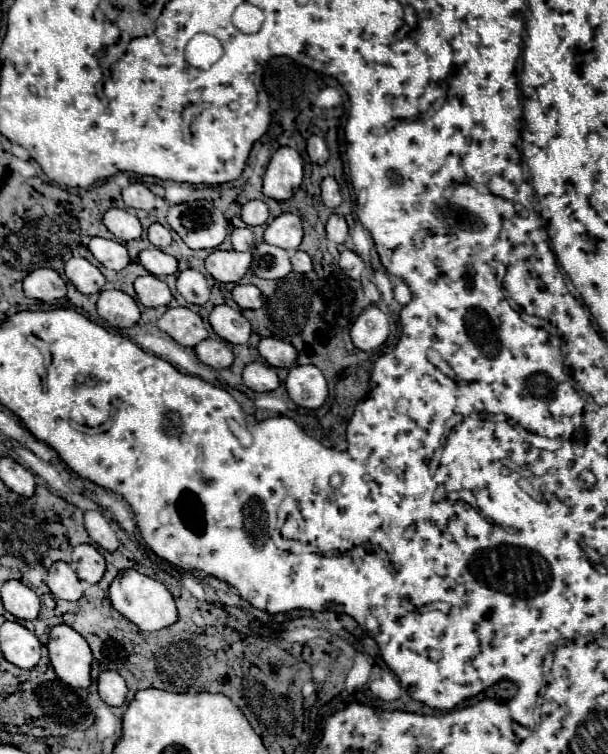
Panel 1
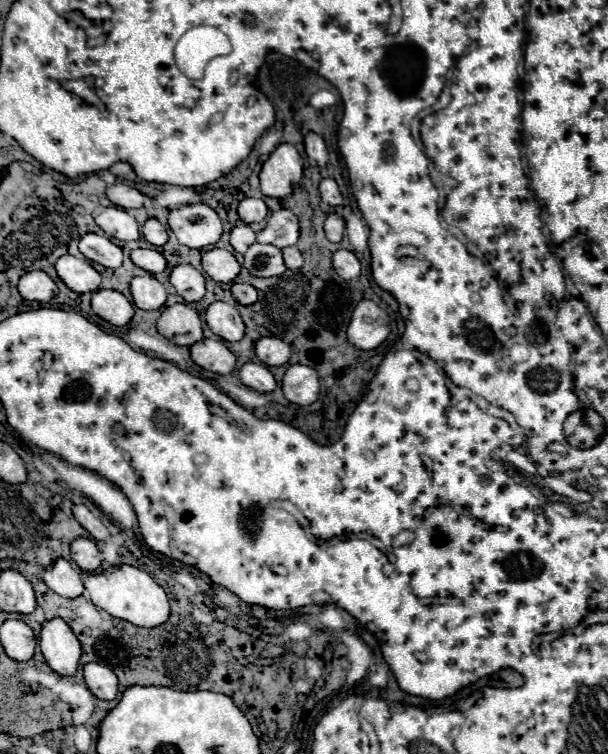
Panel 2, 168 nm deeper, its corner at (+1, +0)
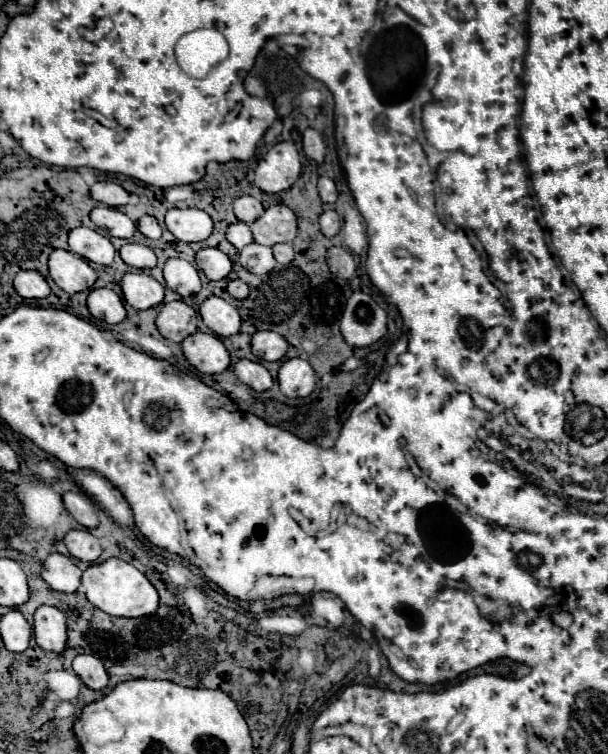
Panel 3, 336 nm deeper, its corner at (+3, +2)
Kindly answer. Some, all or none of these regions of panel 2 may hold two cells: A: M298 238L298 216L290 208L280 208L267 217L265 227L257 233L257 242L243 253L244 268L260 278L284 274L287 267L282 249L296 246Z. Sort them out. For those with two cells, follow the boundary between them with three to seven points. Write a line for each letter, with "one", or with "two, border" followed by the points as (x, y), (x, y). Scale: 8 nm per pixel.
A: two, border (256, 242), (273, 244), (281, 250)

